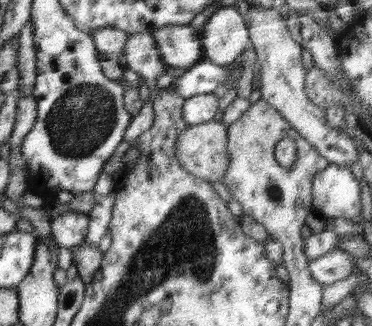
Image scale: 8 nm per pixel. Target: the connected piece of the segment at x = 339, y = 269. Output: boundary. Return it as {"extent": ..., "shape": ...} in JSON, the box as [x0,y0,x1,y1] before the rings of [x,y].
{"extent":[308,249,356,286],"shape":[[[335,249],[317,259],[310,260],[308,270],[317,283],[322,286],[329,285],[347,278],[352,273],[353,267],[356,267],[353,258],[345,250]]]}

